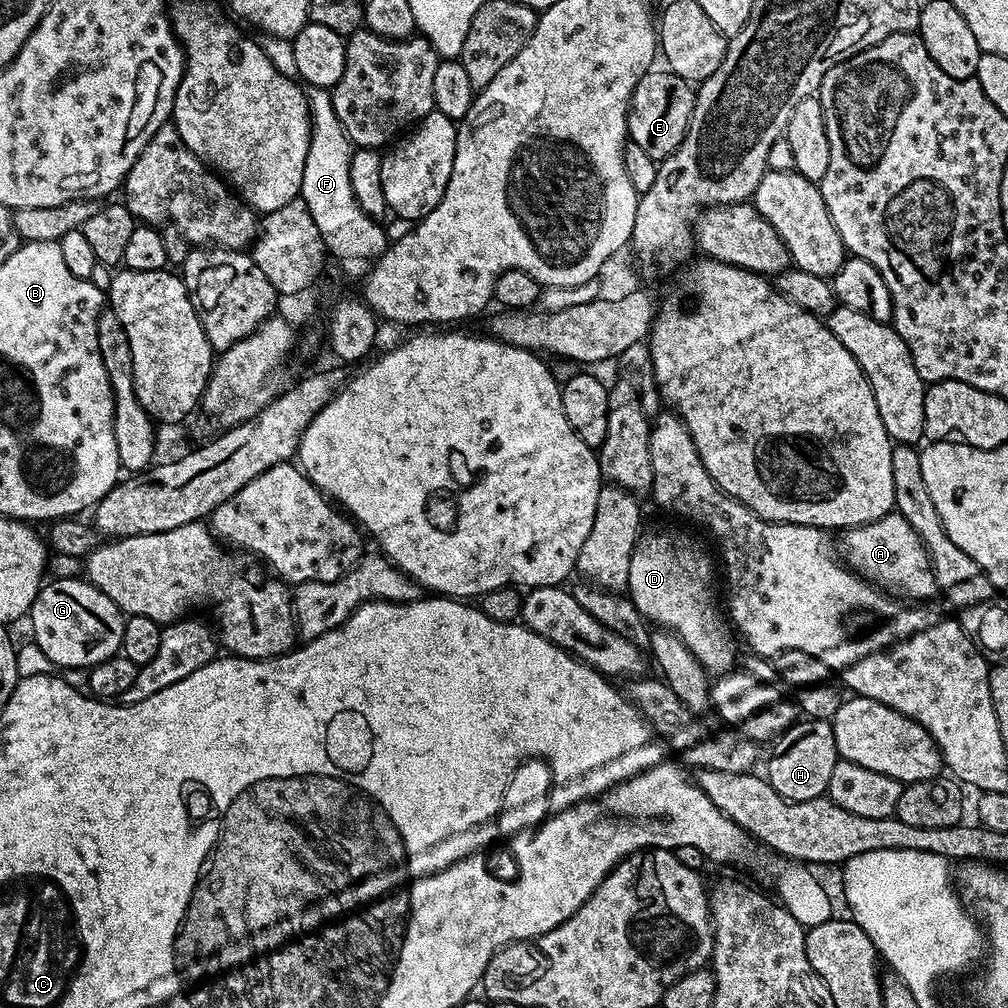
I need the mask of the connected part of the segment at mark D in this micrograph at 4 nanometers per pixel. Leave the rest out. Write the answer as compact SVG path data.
M645 531L636 541L630 558L626 592L645 620L678 634L709 673L727 674L738 664L738 636L727 611L722 610L722 596L716 593L716 580L718 584L718 568L713 553L711 556L694 537L684 532Z

